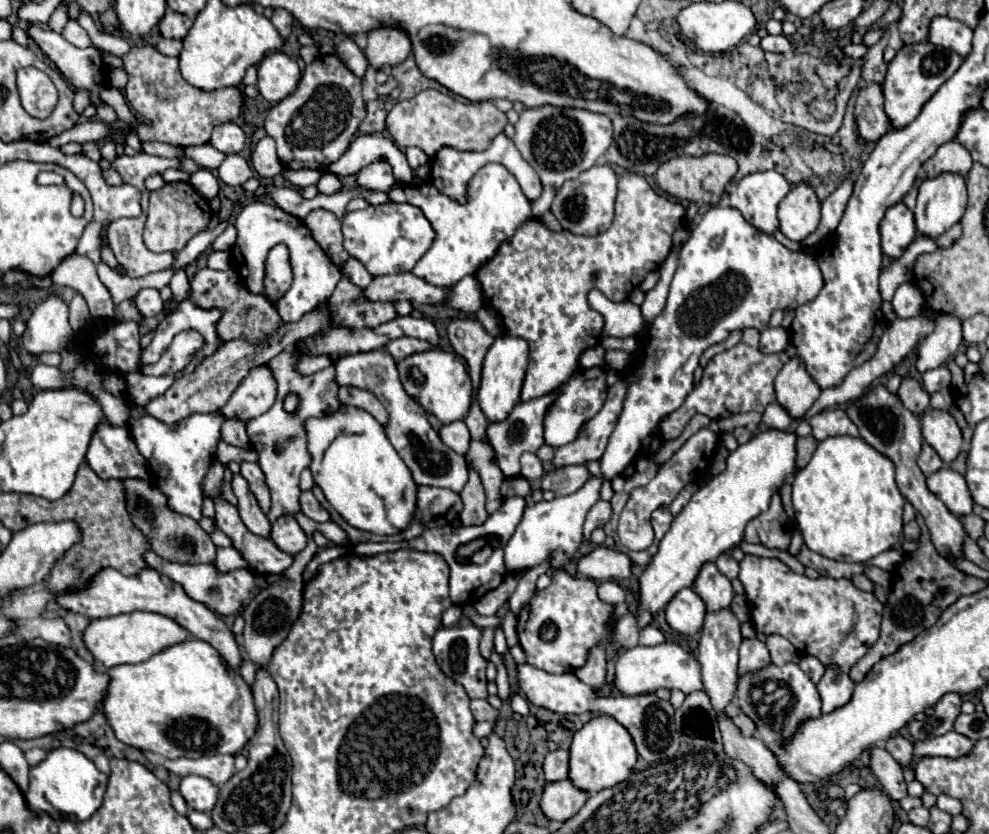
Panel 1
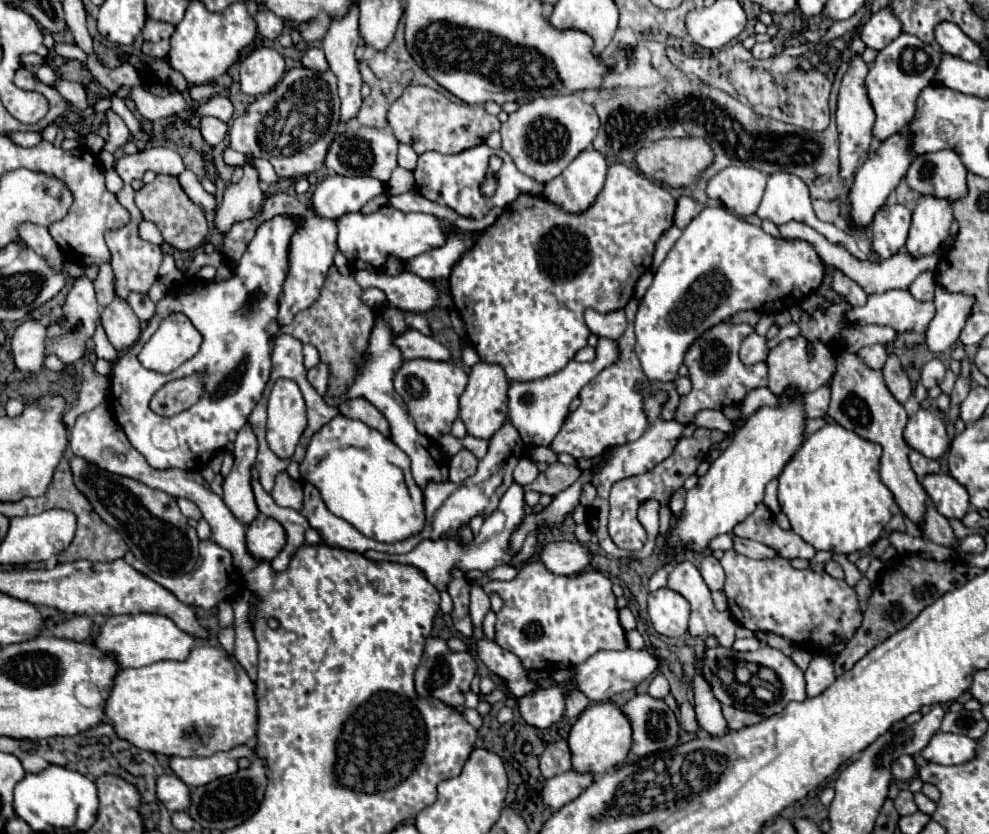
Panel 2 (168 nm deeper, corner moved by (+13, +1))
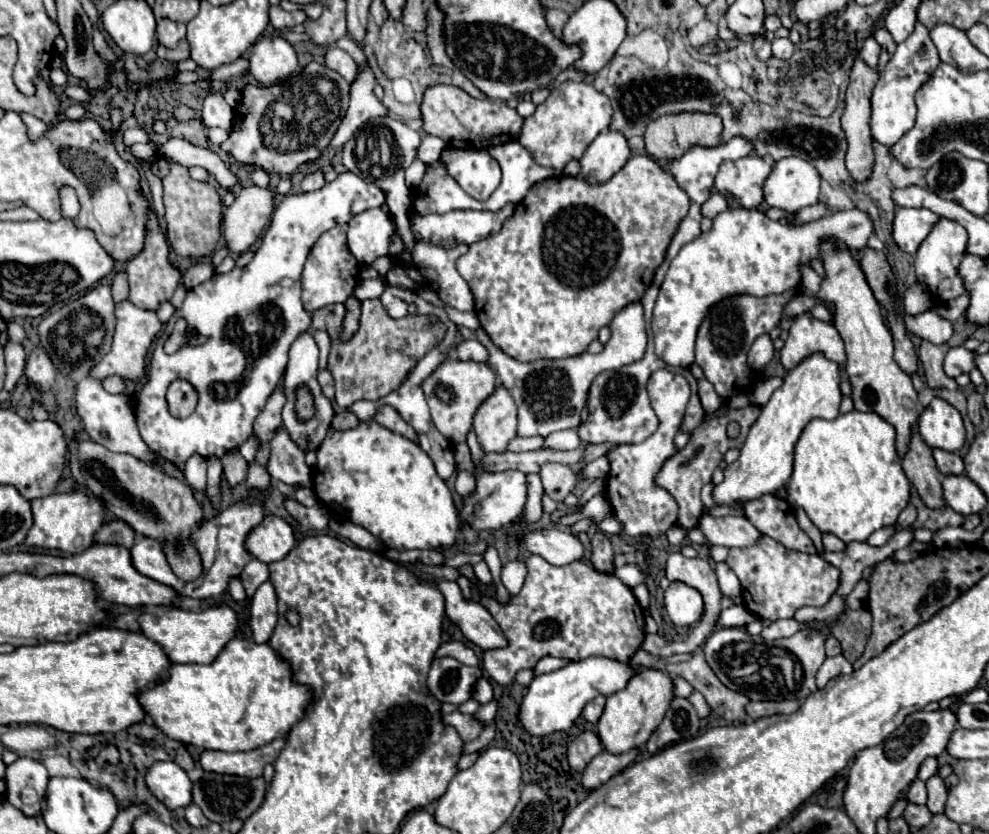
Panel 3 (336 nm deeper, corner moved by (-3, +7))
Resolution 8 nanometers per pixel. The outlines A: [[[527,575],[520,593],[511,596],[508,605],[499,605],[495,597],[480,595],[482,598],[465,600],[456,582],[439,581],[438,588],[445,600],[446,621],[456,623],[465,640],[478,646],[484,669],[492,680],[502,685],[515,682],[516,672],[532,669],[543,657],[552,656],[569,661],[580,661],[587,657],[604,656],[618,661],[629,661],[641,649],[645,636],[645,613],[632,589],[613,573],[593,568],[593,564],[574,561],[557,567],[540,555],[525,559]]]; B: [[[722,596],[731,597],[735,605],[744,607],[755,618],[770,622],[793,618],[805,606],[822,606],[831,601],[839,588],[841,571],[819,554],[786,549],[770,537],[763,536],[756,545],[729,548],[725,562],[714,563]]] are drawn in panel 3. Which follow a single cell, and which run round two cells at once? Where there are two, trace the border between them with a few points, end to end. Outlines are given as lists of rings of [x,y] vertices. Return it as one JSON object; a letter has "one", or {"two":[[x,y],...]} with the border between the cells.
{"A":{"two":[[478,599],[491,614],[507,640],[507,645],[503,648],[487,649],[481,652]]},"B":{"two":[[725,562],[739,580],[742,603]]}}

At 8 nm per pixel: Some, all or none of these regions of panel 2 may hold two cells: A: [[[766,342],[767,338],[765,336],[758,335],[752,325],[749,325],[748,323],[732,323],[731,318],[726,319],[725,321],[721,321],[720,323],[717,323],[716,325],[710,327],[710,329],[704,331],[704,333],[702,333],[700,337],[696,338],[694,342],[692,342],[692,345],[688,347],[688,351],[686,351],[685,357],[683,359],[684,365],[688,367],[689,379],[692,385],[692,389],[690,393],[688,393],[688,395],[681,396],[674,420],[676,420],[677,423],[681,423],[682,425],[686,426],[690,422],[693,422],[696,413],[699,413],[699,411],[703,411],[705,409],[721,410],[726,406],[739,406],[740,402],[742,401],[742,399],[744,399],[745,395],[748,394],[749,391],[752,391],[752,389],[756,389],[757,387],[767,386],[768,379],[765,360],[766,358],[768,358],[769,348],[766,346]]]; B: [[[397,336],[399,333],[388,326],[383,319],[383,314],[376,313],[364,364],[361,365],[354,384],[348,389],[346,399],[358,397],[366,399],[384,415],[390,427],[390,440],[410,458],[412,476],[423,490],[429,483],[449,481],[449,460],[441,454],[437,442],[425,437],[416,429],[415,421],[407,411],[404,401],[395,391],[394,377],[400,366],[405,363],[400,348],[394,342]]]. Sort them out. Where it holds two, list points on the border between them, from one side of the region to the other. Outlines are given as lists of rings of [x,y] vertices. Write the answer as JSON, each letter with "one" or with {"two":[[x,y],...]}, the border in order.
{"A":{"two":[[754,332],[740,344],[738,357],[748,365],[760,361],[764,362]]},"B":"one"}

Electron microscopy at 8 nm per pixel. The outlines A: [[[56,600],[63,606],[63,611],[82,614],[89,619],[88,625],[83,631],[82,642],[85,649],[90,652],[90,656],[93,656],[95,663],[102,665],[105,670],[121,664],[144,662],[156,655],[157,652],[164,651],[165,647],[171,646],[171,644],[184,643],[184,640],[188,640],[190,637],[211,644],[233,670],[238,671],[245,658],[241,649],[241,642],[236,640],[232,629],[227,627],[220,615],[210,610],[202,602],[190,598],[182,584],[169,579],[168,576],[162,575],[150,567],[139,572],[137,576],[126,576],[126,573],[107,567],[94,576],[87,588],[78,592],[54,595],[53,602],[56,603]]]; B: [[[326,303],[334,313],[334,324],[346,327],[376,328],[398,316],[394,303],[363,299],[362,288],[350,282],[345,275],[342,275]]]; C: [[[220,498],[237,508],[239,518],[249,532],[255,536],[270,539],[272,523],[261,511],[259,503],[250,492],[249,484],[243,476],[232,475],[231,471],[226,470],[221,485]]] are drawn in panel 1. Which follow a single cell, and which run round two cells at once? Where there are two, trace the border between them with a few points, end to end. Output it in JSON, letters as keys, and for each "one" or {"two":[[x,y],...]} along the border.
{"A":{"two":[[89,621],[94,618],[135,610],[152,611],[175,620],[190,636]]},"B":"one","C":{"two":[[232,475],[230,484],[231,490],[237,499],[236,507]]}}

